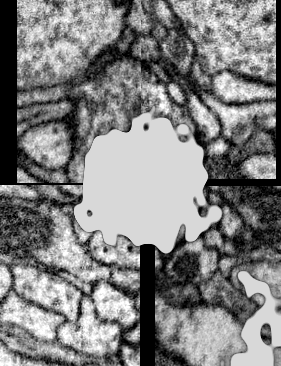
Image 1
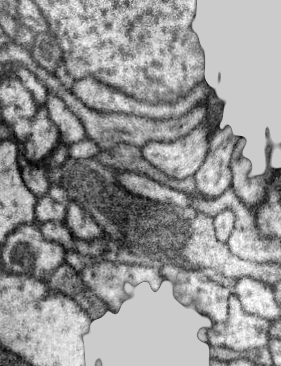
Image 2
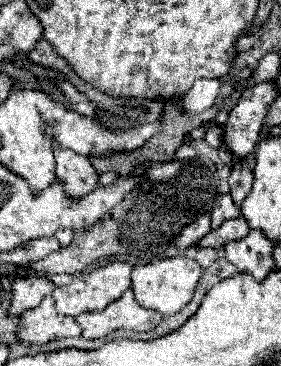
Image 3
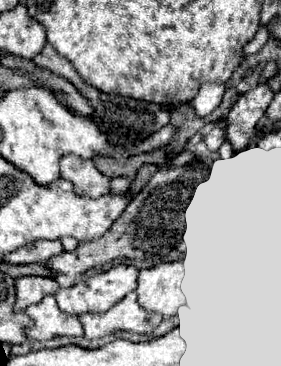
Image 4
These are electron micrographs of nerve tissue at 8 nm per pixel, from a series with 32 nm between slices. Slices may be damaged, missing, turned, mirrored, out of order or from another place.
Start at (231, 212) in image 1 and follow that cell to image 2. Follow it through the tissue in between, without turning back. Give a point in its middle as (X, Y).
(80, 222)

